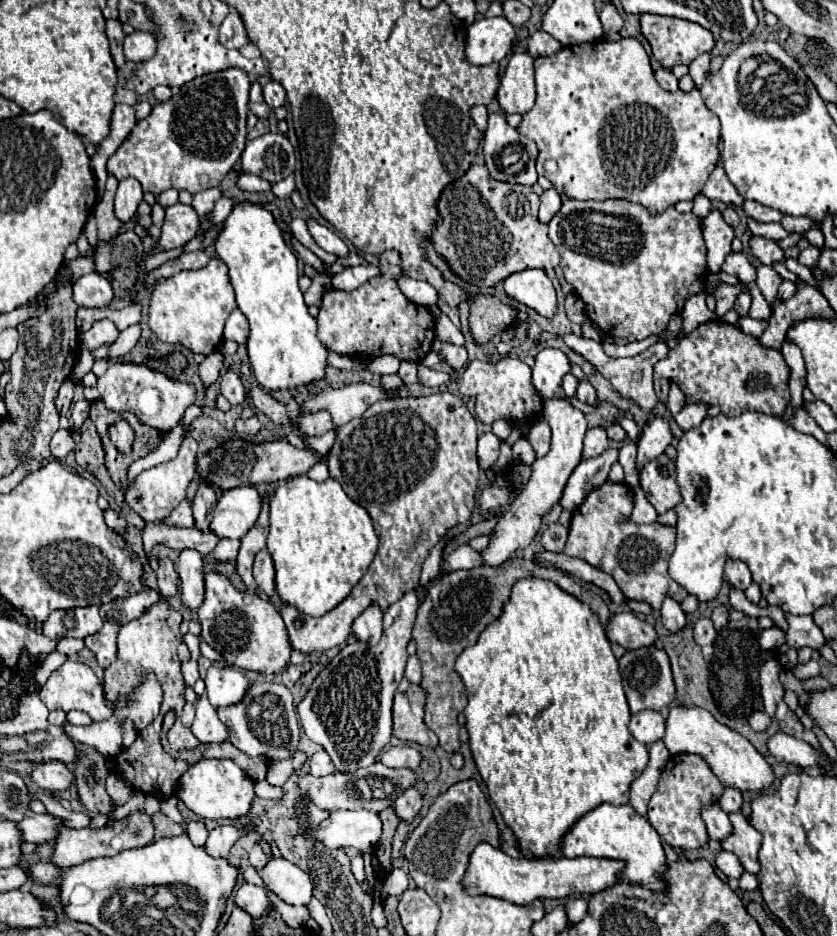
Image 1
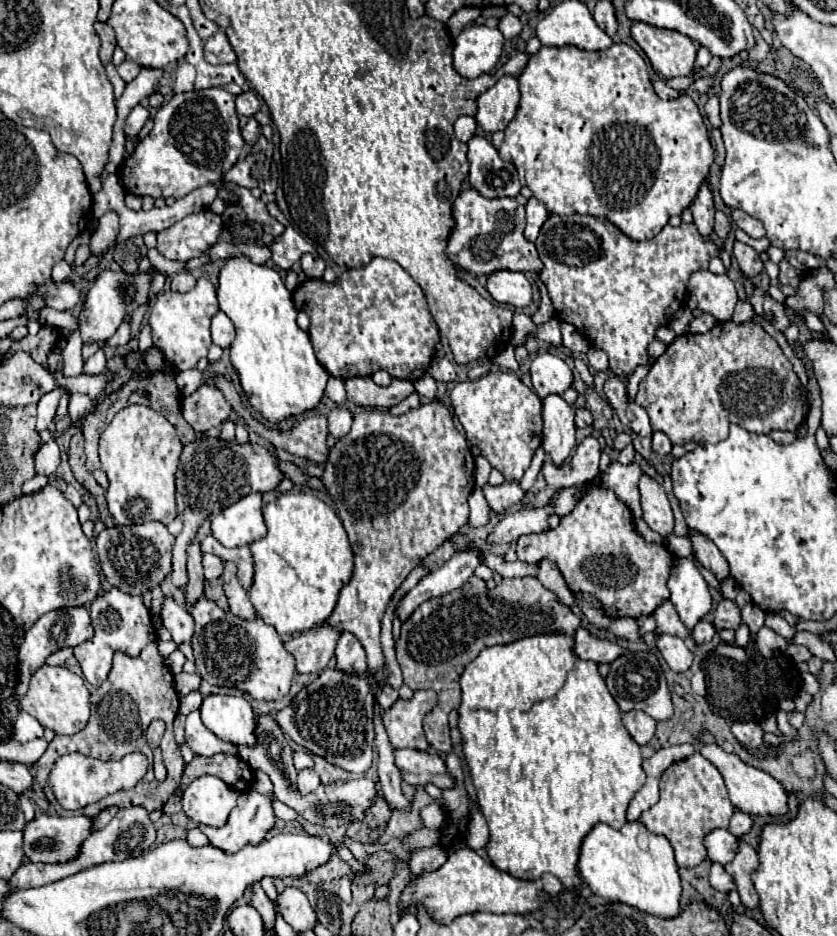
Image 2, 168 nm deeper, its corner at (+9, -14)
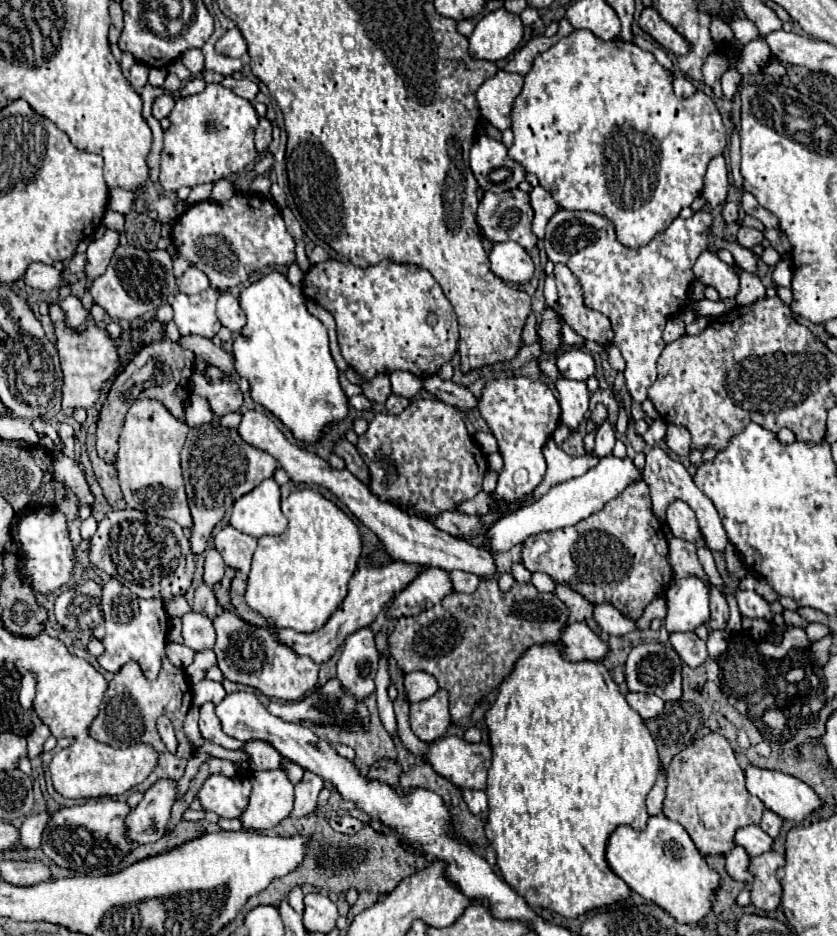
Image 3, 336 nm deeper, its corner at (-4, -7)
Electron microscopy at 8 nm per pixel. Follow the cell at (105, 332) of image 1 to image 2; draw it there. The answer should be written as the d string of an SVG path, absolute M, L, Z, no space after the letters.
M105 269L97 275L97 279L93 281L93 285L89 287L89 291L85 293L83 305L81 305L81 313L79 313L79 329L81 329L81 337L85 343L89 341L97 341L97 343L105 343L109 337L115 335L115 331L119 329L119 325L123 323L125 317L131 317L133 311L141 305L149 303L149 295L151 295L151 283L153 283L153 275L151 273L125 273L125 271L111 271Z

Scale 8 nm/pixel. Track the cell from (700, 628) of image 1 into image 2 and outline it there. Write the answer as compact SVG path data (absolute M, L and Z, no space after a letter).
M701 619L701 621L693 627L693 631L691 631L693 639L695 639L699 645L705 643L705 641L711 641L715 633L717 633L717 631L715 631L713 623L709 623L709 621L705 621L705 619Z

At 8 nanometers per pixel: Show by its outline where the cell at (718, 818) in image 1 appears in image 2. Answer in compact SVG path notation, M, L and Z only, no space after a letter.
M715 829L707 835L705 847L711 861L727 865L735 857L735 851L739 851L739 841L729 829Z

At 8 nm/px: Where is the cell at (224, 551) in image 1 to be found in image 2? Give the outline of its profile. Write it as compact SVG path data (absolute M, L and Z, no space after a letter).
M203 553L203 573L205 573L207 581L213 581L213 579L221 577L221 573L223 573L223 561L219 557L215 557L215 555Z

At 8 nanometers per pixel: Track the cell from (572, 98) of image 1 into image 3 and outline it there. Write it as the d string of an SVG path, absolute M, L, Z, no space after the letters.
M574 30L570 36L558 40L552 48L548 48L546 52L536 56L532 70L524 78L524 88L522 88L522 92L516 98L514 108L512 108L512 132L514 132L514 144L508 148L508 154L512 156L512 160L520 162L526 168L526 172L538 176L540 186L552 194L552 198L558 202L560 208L564 208L564 210L590 210L590 212L596 212L596 214L610 218L612 224L616 224L616 232L620 236L620 242L624 246L630 246L630 248L638 248L638 246L648 244L656 234L664 232L672 224L674 218L678 218L678 214L684 206L690 206L702 194L704 174L706 174L708 162L714 156L724 154L724 148L726 148L726 128L722 124L722 116L706 92L698 90L690 98L676 98L674 90L672 90L672 74L656 62L652 52L642 50L634 42L600 40L600 38L592 36L592 32L588 32L588 30Z

